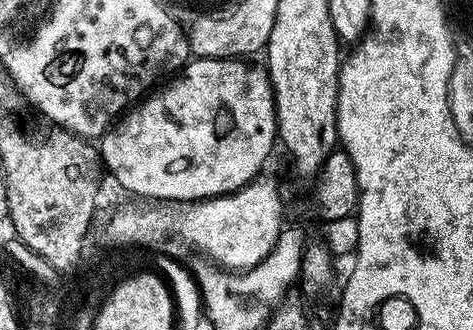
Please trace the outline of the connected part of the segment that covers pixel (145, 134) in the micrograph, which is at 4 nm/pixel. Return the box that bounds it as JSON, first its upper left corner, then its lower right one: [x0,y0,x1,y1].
[97,58,277,202]

